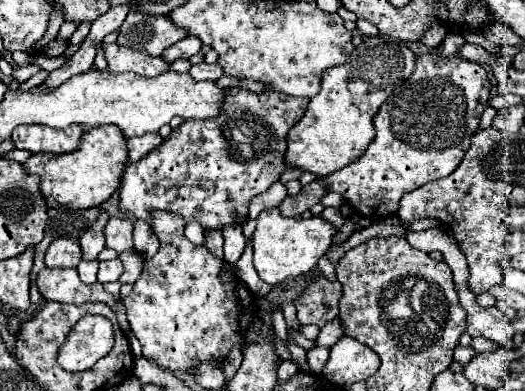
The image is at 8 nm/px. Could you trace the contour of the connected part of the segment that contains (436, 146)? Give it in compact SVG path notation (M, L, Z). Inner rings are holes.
M424 54L416 58L416 70L412 76L392 92L392 96L380 106L374 118L376 136L366 148L366 152L346 168L328 174L326 178L316 178L328 186L330 192L338 192L362 218L372 218L372 212L380 218L394 216L400 208L400 198L404 194L417 189L424 184L449 176L456 170L456 164L462 162L466 150L470 148L470 138L478 130L480 114L488 106L490 98L490 80L486 70L476 64L468 62L460 56L436 56Z

